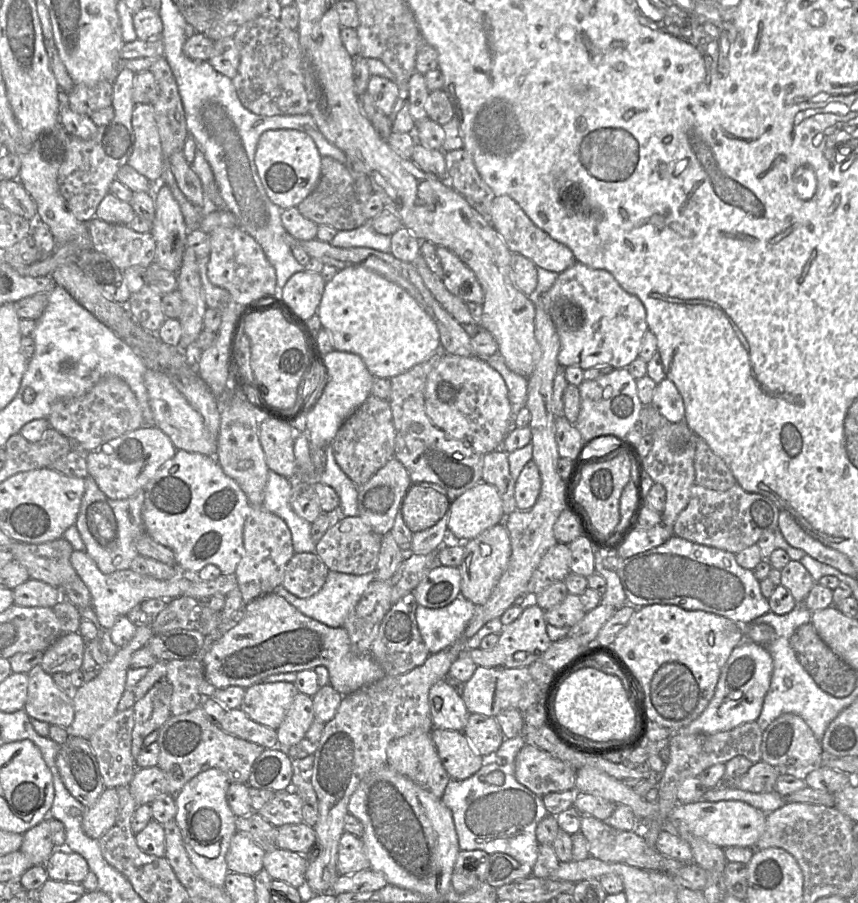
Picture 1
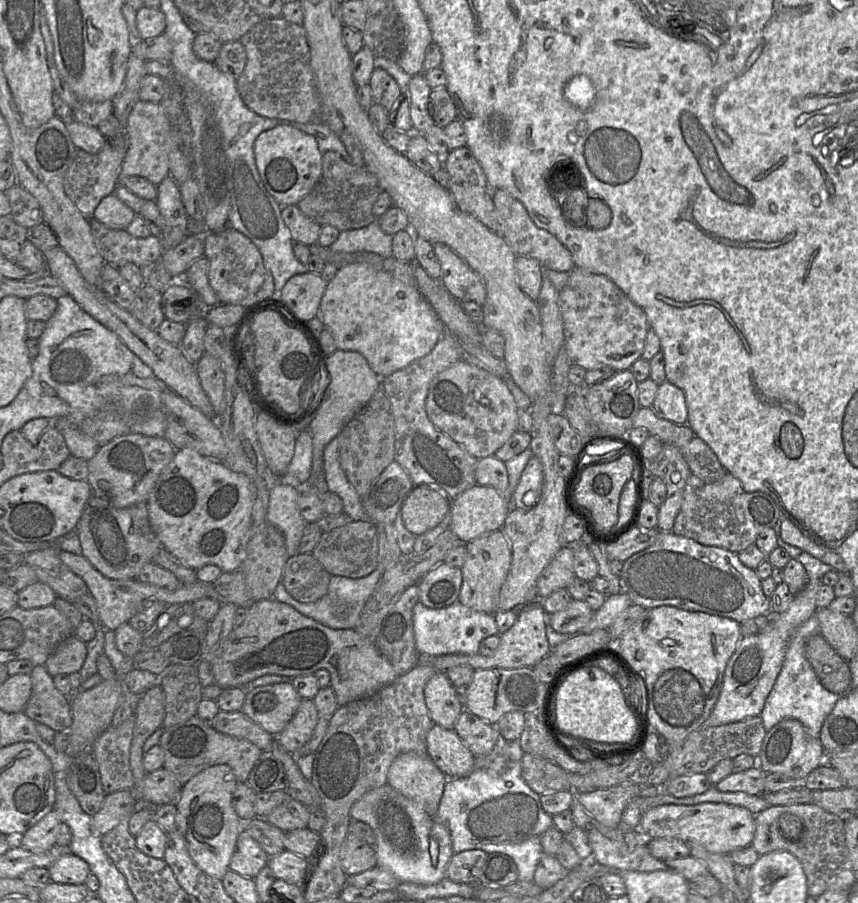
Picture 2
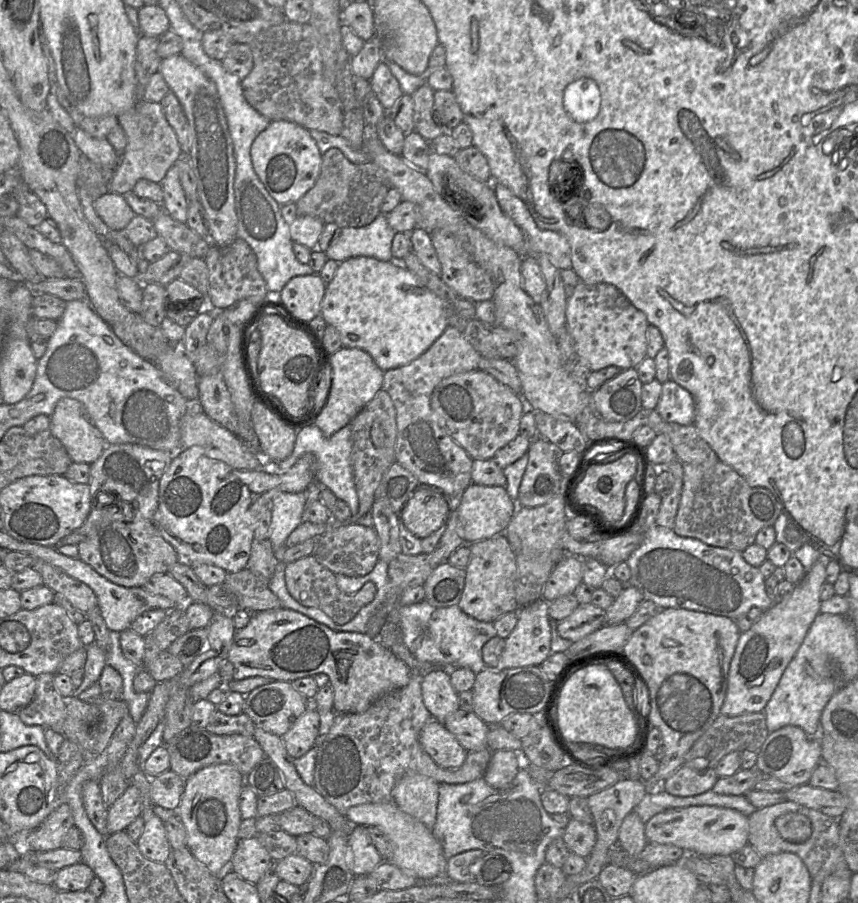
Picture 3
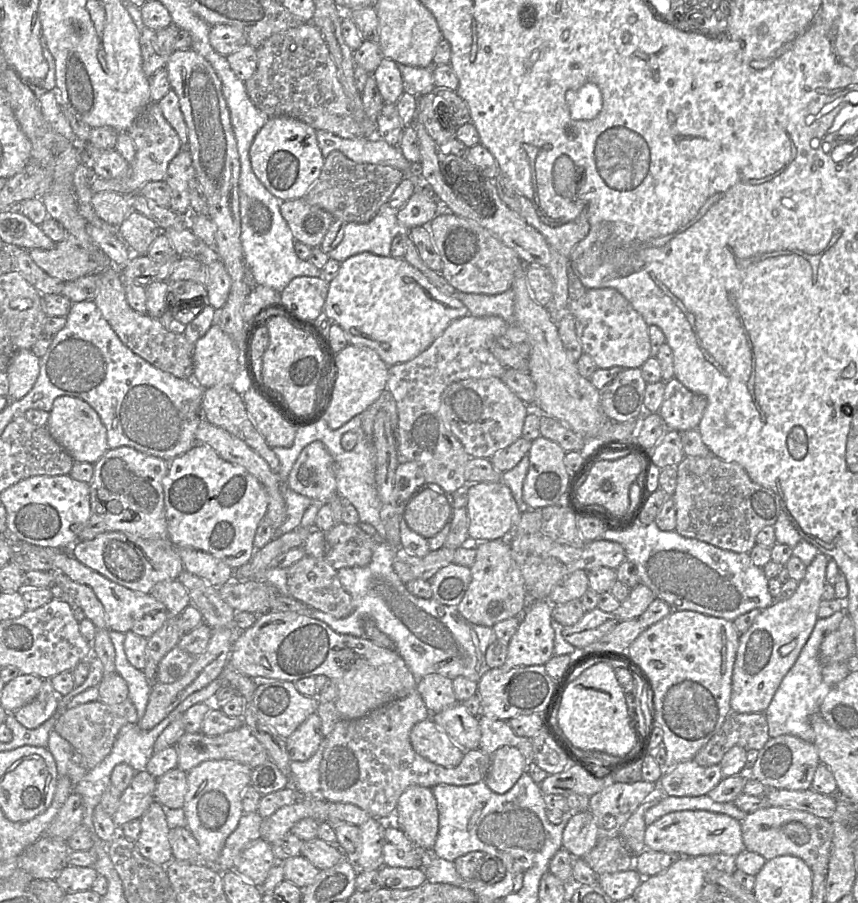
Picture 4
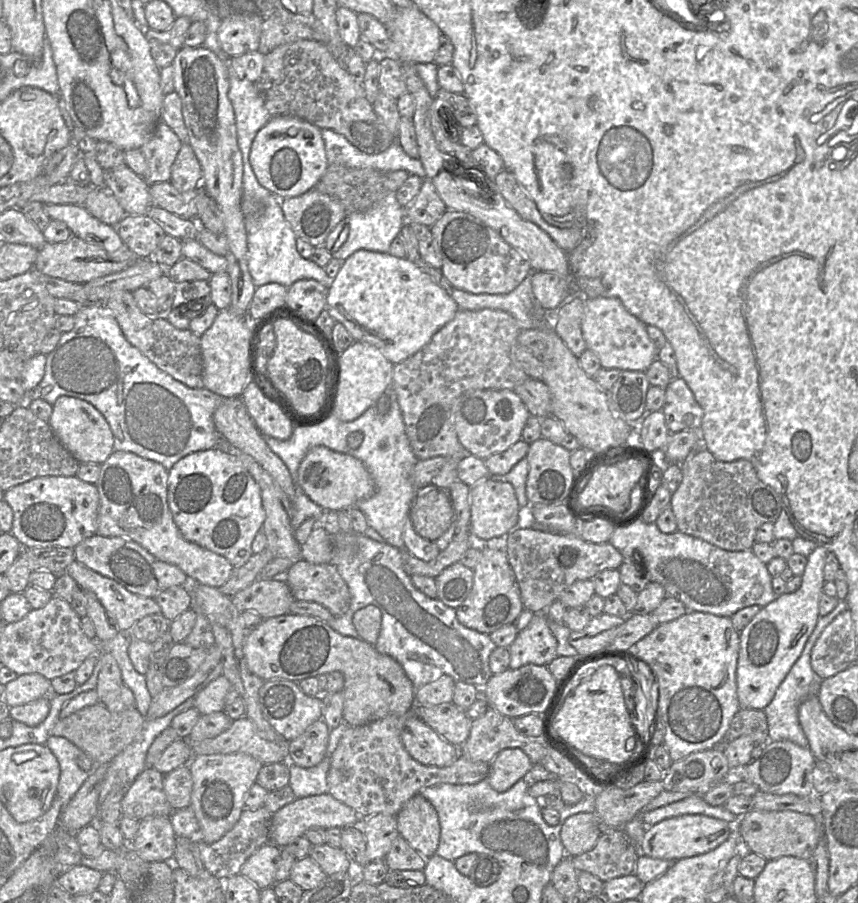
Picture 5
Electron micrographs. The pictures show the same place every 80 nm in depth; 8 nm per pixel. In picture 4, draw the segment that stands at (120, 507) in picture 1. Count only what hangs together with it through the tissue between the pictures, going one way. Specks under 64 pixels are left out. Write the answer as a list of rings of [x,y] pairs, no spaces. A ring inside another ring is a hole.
[[[119,531],[105,532],[91,540],[77,541],[71,555],[107,579],[144,594],[161,581],[176,580],[184,570],[176,546],[169,539],[141,538]]]

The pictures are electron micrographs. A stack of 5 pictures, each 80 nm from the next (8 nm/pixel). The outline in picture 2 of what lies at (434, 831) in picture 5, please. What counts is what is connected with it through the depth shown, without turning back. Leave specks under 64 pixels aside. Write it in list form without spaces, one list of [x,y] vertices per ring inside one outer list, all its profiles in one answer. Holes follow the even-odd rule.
[[[403,753],[392,762],[388,784],[408,799],[420,804],[432,817],[437,812],[448,777],[429,756]]]

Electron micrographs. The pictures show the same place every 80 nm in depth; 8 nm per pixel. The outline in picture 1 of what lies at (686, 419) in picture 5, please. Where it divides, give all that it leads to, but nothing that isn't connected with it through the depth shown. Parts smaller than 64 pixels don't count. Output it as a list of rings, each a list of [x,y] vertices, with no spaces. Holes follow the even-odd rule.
[[[668,378],[656,385],[651,406],[671,423],[685,420],[682,396],[676,385]]]

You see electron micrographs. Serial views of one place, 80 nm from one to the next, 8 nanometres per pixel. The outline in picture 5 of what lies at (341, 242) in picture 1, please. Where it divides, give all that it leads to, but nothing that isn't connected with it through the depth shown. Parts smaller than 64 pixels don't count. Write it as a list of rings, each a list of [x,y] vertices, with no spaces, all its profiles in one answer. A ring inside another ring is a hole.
[[[395,192],[388,193],[365,212],[348,215],[349,235],[333,258],[347,259],[353,252],[366,249],[388,252],[393,239],[399,235],[405,221],[405,207],[396,199]]]

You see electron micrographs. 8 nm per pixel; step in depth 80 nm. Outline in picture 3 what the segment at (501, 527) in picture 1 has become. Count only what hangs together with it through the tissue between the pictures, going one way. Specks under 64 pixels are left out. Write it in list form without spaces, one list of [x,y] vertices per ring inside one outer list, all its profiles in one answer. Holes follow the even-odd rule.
[[[504,534],[473,543],[465,543],[470,548],[469,563],[465,568],[465,586],[458,606],[467,615],[483,622],[494,622],[509,612],[518,612],[520,607],[515,597],[515,579],[517,573],[516,557]]]

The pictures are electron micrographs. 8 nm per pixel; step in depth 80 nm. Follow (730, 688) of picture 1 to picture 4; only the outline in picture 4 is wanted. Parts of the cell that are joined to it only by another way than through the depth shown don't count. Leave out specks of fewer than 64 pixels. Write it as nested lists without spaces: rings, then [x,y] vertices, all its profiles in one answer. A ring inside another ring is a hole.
[[[819,552],[806,567],[794,594],[785,600],[775,599],[769,607],[761,610],[748,630],[739,636],[732,673],[731,712],[764,713],[770,705],[818,620],[827,562],[828,557]]]

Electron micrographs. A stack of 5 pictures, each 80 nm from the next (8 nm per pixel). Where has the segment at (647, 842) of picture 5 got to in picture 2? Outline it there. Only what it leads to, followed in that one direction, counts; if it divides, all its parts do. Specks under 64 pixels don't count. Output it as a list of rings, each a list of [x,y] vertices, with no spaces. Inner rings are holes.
[[[726,803],[665,804],[651,808],[642,815],[640,831],[646,839],[674,838],[685,843],[697,843],[713,853],[730,854],[752,843],[754,816],[744,807]]]

